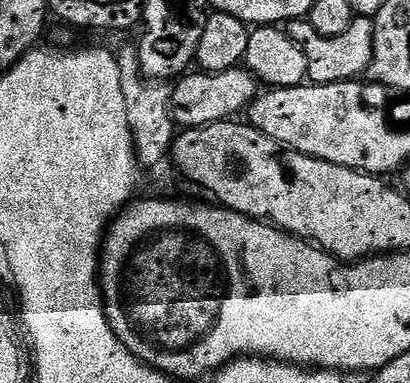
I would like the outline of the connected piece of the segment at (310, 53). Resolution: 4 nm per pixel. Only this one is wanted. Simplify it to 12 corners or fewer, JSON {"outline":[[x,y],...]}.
{"outline":[[357,16],[341,36],[321,36],[306,18],[285,31],[305,54],[314,85],[370,71],[375,31]]}

